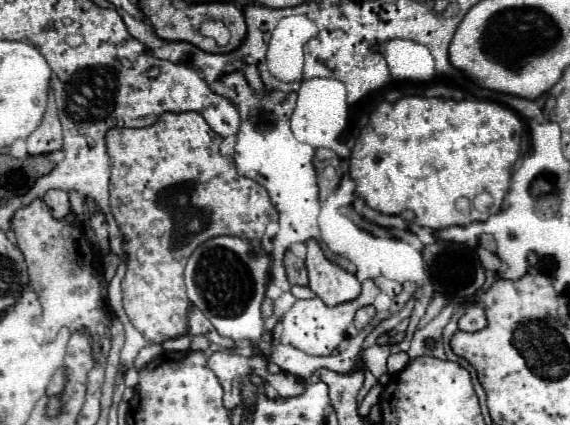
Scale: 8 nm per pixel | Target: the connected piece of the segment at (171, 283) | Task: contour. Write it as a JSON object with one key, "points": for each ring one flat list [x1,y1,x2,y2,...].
{"points":[[163,113,159,117,159,121,151,127,143,127,143,129,119,129,113,127,107,133,107,153,111,157,111,181,109,181,109,207,111,214,115,217,121,233,123,233,123,251,127,253,127,273,123,277,123,305,125,305,125,313,129,317,129,321,133,323,133,327,149,341,149,343,165,343,167,339,175,339,181,335,187,335,187,317,189,317,189,309,191,303,187,299,187,291,185,291,185,281,183,281,183,271,187,265,187,259,191,257,191,253,205,241,219,237,219,235,235,235,235,237,243,237,243,239,261,239,265,233,265,227,271,221,277,221,277,209,273,207,267,191,263,185,259,185,253,179,247,179,243,175,239,175,235,171,235,163,227,157,223,157,219,153,219,147,223,143,223,137,217,135,199,113]]}

